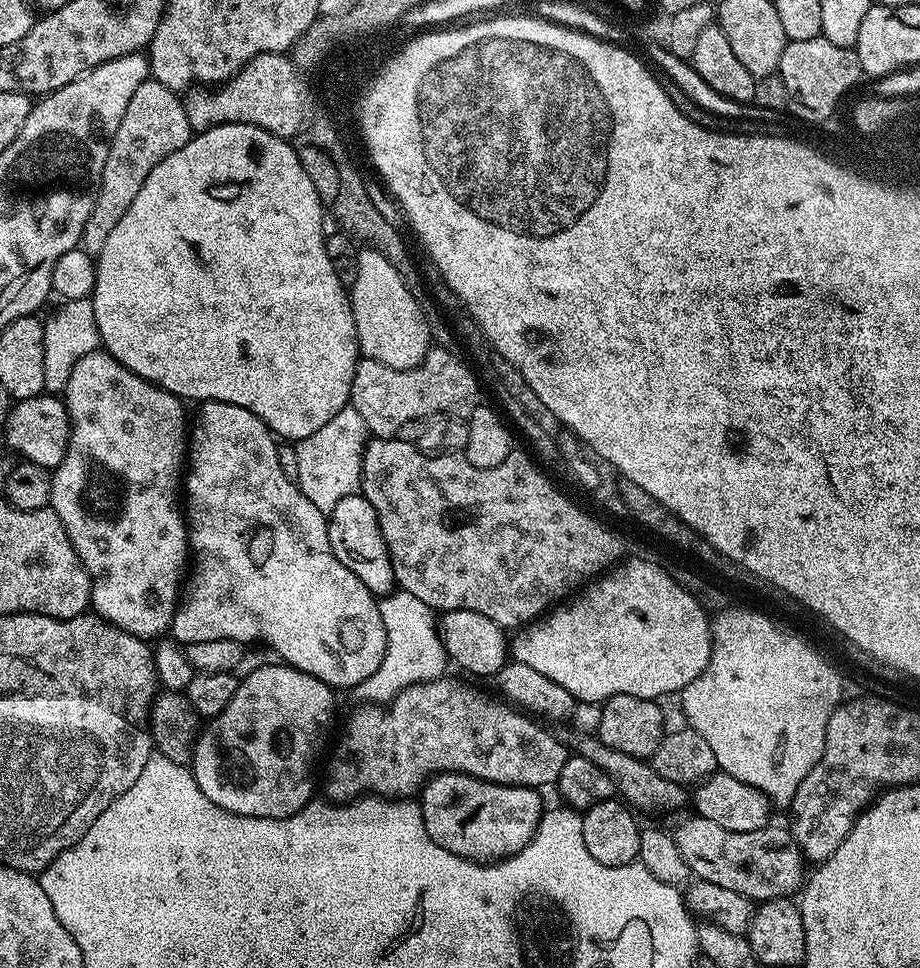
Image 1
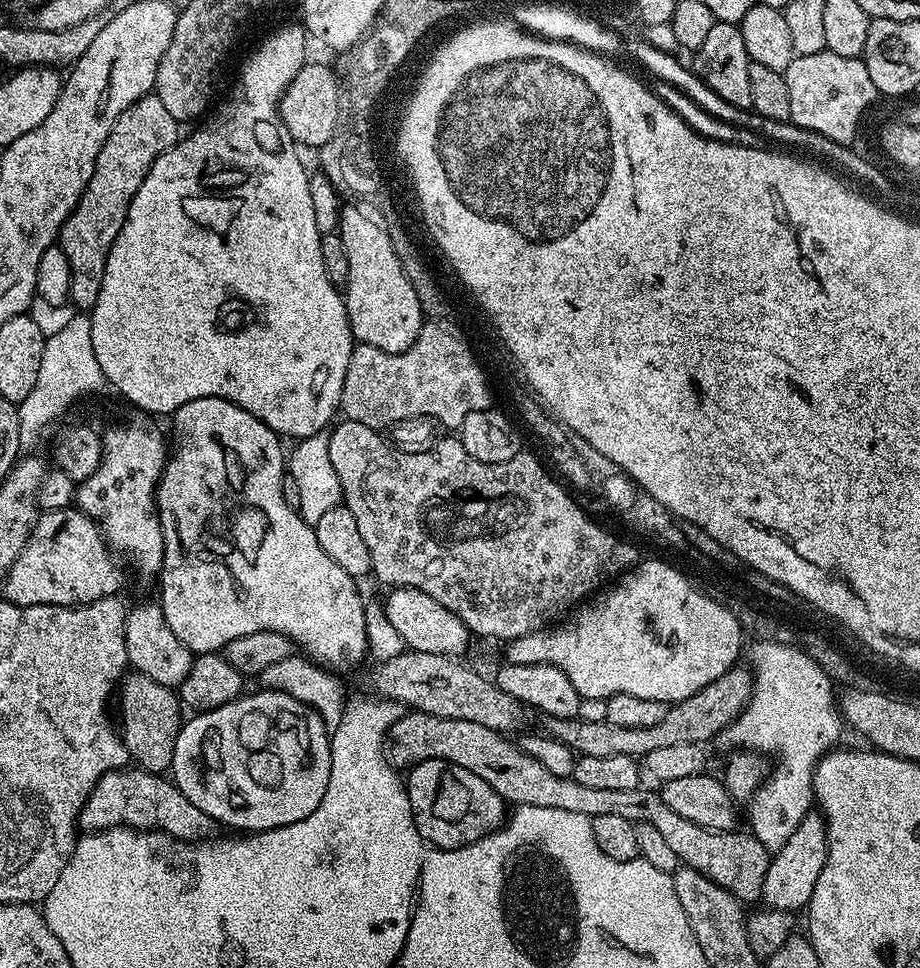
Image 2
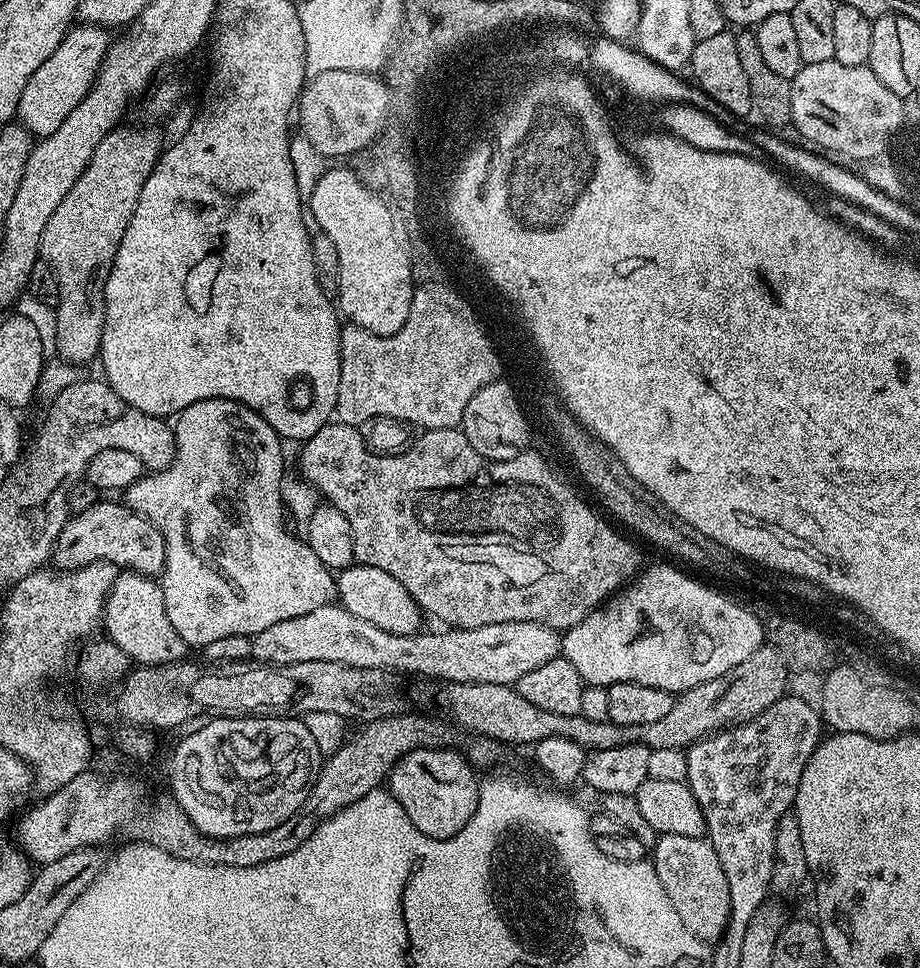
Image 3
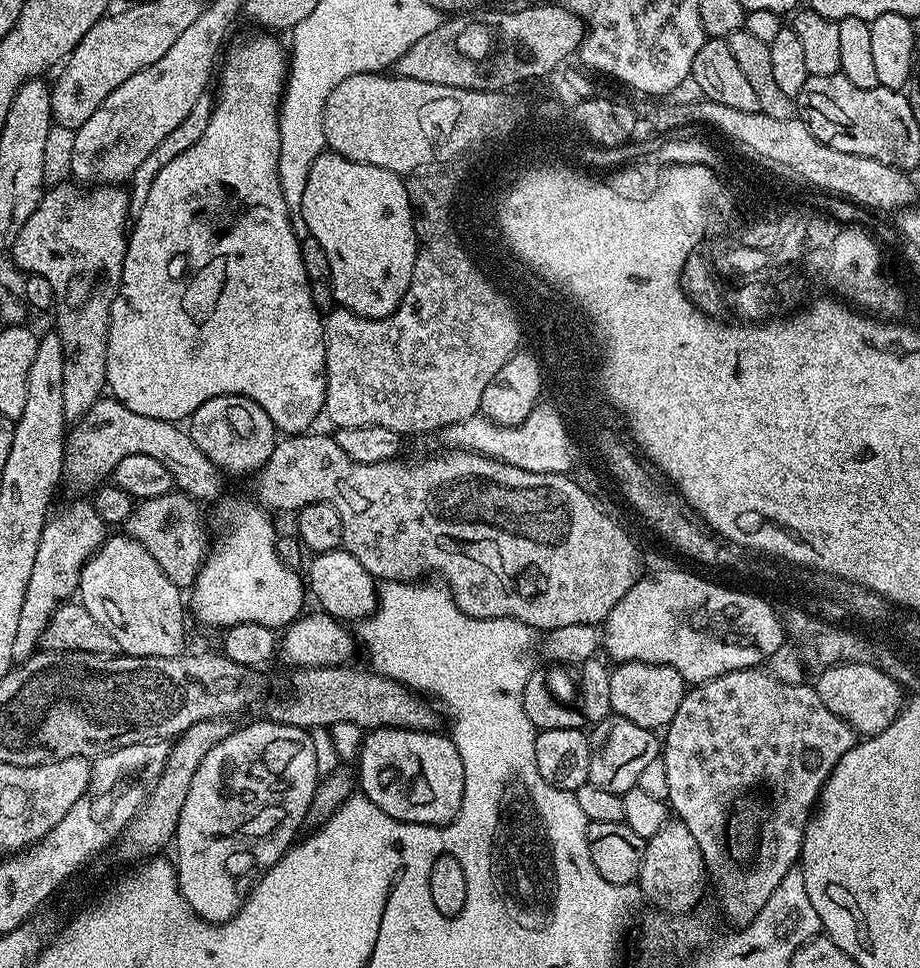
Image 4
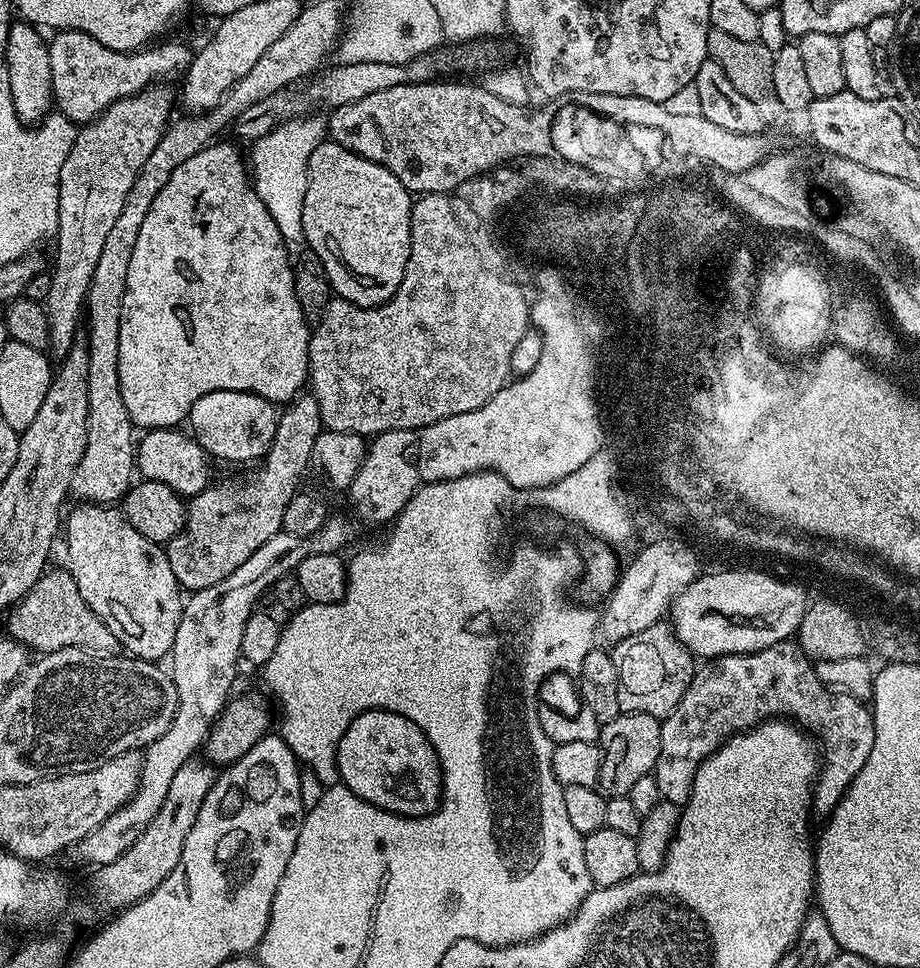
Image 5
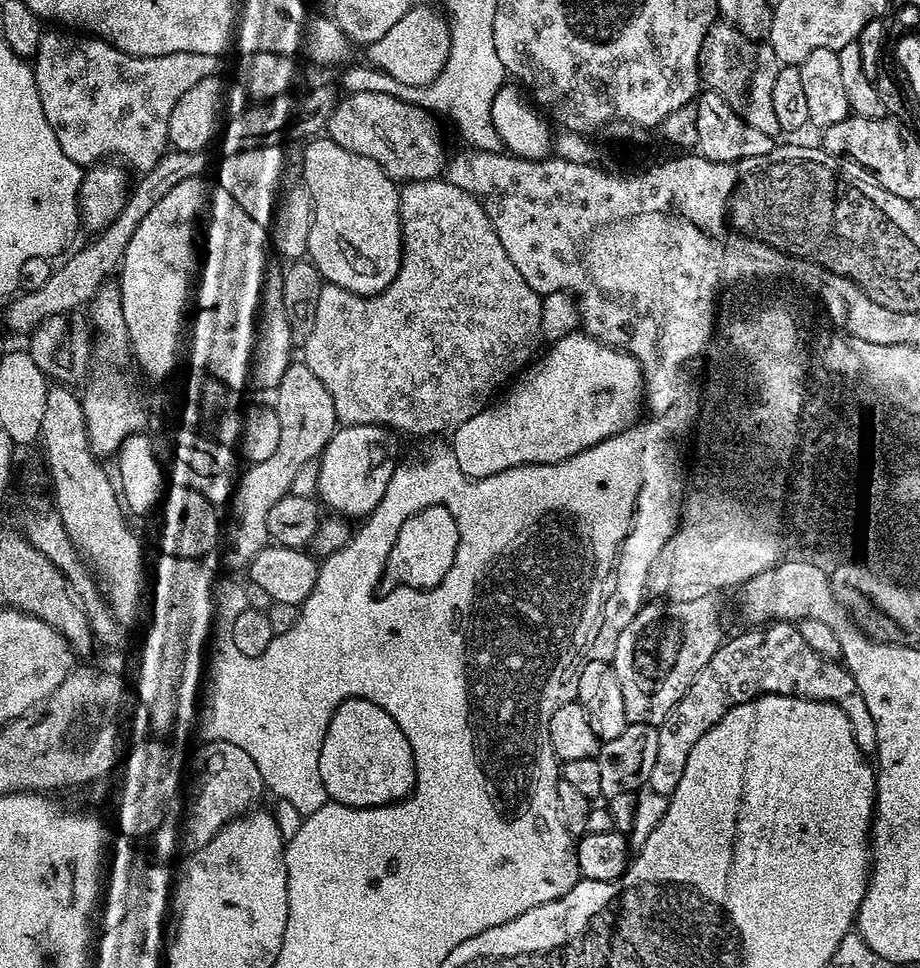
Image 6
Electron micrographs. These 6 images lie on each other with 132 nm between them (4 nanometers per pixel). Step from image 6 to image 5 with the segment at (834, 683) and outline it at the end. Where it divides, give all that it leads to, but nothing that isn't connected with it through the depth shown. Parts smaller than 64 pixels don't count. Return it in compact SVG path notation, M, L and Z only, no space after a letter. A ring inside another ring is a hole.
M792 642L775 644L766 650L748 652L744 656L713 656L697 667L686 694L682 694L678 706L674 706L669 716L663 717L660 726L660 753L654 775L661 797L669 800L671 804L687 804L692 783L704 758L714 755L727 742L729 736L746 732L773 718L787 718L795 722L818 741L822 749L822 759L818 764L816 782L812 786L812 812L821 818L831 816L838 802L844 797L844 791L850 786L850 782L854 782L858 770L866 766L866 758L870 758L870 750L874 750L876 727L869 705L865 701L855 700L850 694L837 692L821 682L813 661Z

